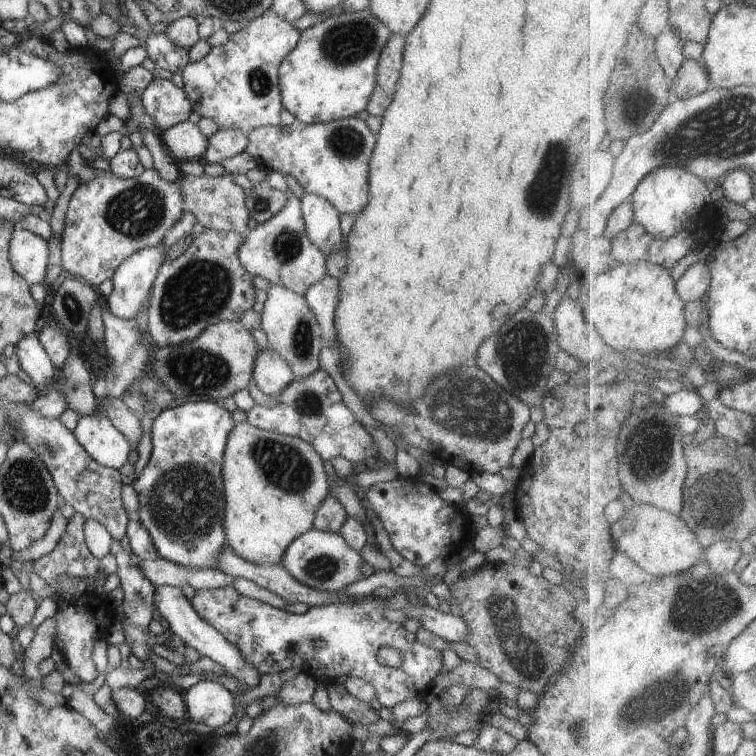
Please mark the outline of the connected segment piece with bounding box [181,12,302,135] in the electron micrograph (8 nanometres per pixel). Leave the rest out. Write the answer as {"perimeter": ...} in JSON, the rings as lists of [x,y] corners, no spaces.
{"perimeter":[[[269,12],[256,17],[246,28],[229,36],[225,45],[212,47],[199,61],[190,62],[182,70],[183,91],[192,103],[192,110],[201,117],[214,120],[220,129],[236,129],[248,135],[258,127],[276,126],[283,109],[279,89],[279,66],[282,59],[298,44],[301,32],[292,23]]]}

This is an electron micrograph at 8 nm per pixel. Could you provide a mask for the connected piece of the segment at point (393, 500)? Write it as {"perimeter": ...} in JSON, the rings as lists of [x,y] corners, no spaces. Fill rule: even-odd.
{"perimeter":[[[398,476],[372,485],[360,494],[366,502],[366,510],[372,509],[382,521],[394,549],[416,566],[426,567],[436,558],[446,561],[471,542],[475,530],[470,515],[464,514],[462,508],[446,503],[437,490],[424,484],[420,478]]]}

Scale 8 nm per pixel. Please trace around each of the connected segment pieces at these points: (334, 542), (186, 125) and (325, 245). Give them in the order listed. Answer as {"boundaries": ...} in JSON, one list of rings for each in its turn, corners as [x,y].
{"boundaries":[[[[312,528],[288,545],[280,565],[287,568],[288,572],[302,584],[336,593],[363,577],[364,562],[360,553],[346,542],[342,533]]],[[[184,121],[160,132],[160,140],[172,159],[177,163],[200,160],[208,144],[208,139],[198,129],[198,125]]],[[[304,193],[300,200],[306,236],[330,258],[332,252],[344,248],[346,239],[340,233],[339,212],[325,198],[315,194]]]]}

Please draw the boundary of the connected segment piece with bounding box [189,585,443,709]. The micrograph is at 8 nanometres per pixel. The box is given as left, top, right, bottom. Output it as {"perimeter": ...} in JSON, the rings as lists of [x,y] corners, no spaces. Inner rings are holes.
{"perimeter":[[[233,585],[219,589],[196,589],[194,596],[189,601],[194,610],[231,645],[236,646],[242,658],[245,658],[245,661],[262,675],[268,672],[270,674],[280,673],[282,670],[298,666],[301,672],[308,673],[318,682],[322,681],[328,685],[335,683],[340,676],[362,678],[374,687],[381,706],[390,709],[405,700],[421,696],[420,692],[424,692],[428,686],[432,685],[434,677],[440,674],[443,664],[440,651],[421,644],[415,634],[406,631],[402,624],[390,622],[385,618],[384,614],[389,611],[388,607],[382,602],[382,598],[374,598],[374,596],[355,600],[354,605],[332,603],[310,607],[303,615],[277,609],[259,599],[242,595]],[[384,646],[392,646],[400,650],[403,656],[400,668],[378,664],[376,654]]]}

